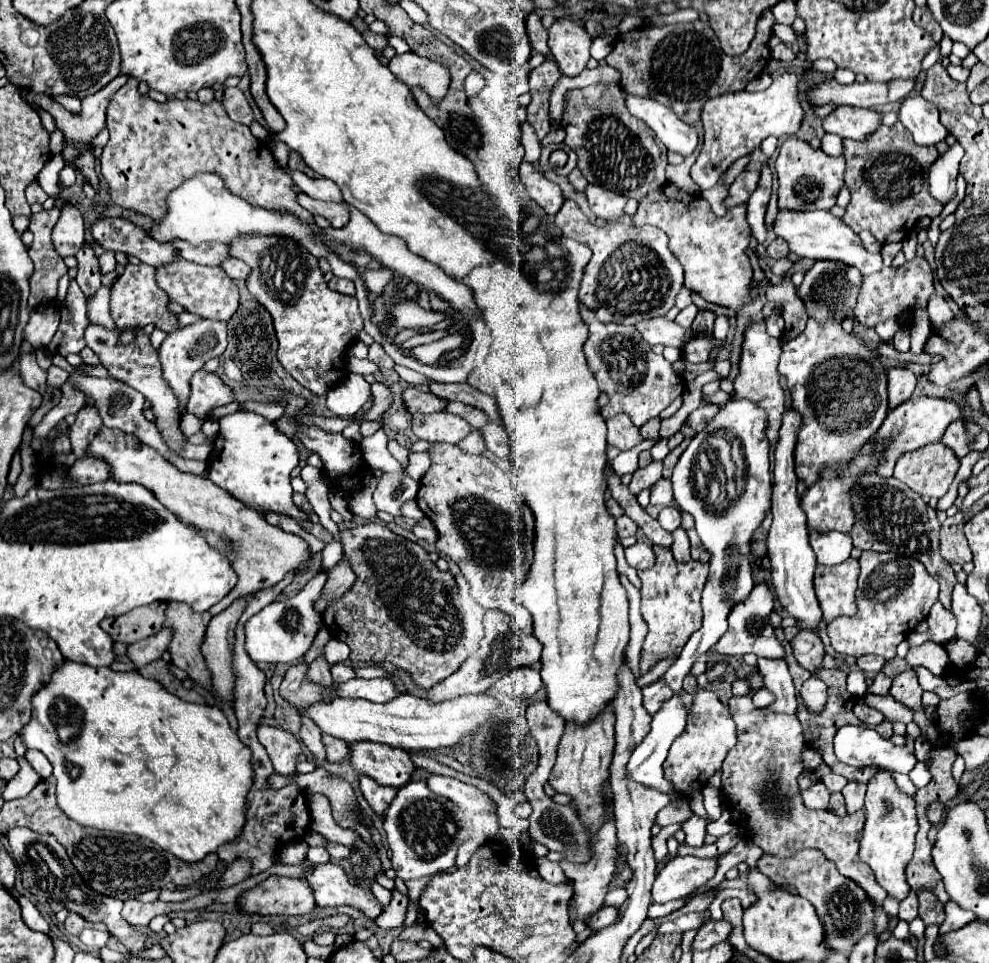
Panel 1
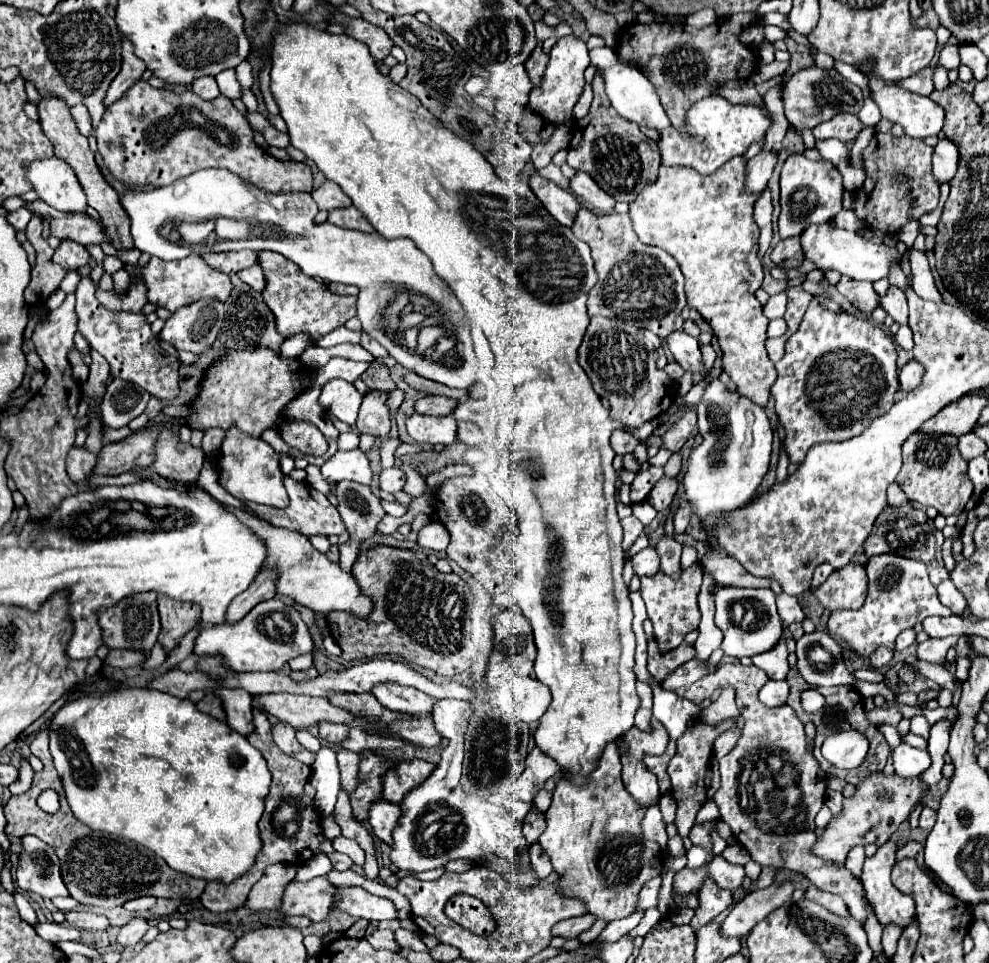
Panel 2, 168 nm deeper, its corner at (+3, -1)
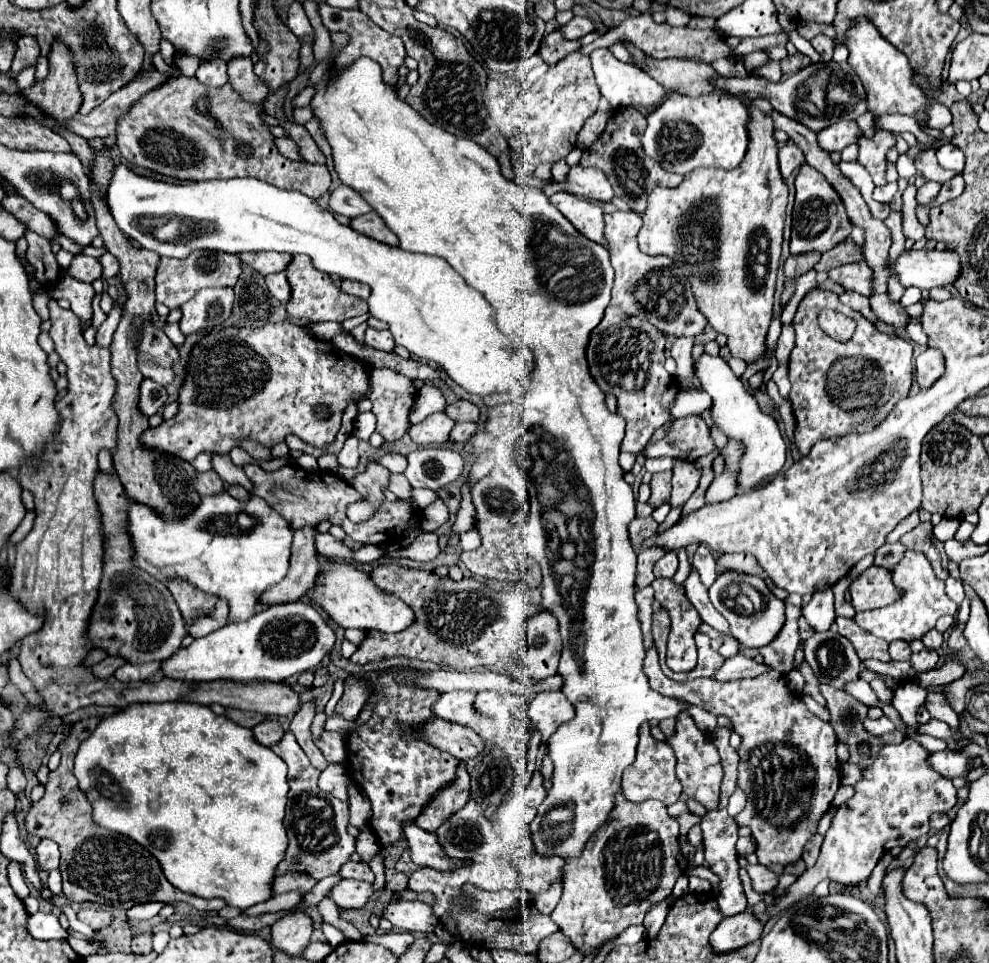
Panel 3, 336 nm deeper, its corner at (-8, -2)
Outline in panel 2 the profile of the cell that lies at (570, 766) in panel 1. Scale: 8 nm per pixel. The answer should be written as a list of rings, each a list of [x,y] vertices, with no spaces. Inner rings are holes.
[[[616,744],[604,750],[604,758],[600,758],[600,766],[592,772],[592,782],[588,786],[576,790],[568,782],[568,778],[556,776],[554,798],[546,812],[548,826],[538,842],[550,856],[554,872],[558,874],[556,888],[568,898],[582,900],[586,906],[586,914],[592,914],[596,920],[612,922],[636,912],[642,886],[662,872],[662,848],[656,842],[644,840],[642,836],[644,814],[646,808],[638,804],[636,798],[632,798],[632,794],[624,788],[622,762]]]

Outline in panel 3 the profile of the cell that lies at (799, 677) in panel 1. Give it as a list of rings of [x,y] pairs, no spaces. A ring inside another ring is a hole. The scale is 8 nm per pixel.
[[[819,685],[821,695],[827,699],[827,709],[831,713],[831,725],[835,729],[835,735],[841,743],[847,745],[849,749],[849,761],[853,765],[859,765],[861,769],[865,769],[867,765],[873,763],[873,759],[877,759],[879,751],[887,745],[885,737],[877,737],[871,735],[865,727],[863,721],[867,717],[869,707],[863,707],[863,703],[859,703],[853,695],[847,695],[845,691],[839,691],[835,687],[829,685]],[[867,741],[871,743],[871,757],[869,759],[861,759],[857,755],[857,743]]]

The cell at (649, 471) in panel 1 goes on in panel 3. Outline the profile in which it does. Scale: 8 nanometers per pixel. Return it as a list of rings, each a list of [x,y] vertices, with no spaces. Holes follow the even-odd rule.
[[[671,471],[655,473],[653,479],[651,479],[649,505],[651,507],[659,507],[661,503],[667,503],[669,501],[669,493],[671,493]]]

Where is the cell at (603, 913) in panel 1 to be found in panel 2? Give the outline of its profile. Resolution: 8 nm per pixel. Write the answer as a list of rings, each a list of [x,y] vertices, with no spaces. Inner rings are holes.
[[[584,914],[584,916],[578,916],[578,918],[568,918],[568,920],[558,922],[552,928],[552,936],[554,938],[572,940],[572,938],[578,938],[578,934],[582,934],[584,930],[588,930],[592,924],[594,924],[594,918],[590,914]]]

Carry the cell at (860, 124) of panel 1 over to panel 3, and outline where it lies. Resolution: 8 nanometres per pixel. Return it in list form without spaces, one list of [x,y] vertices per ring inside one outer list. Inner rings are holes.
[[[839,121],[839,123],[823,129],[817,139],[819,139],[819,145],[831,153],[831,151],[843,151],[843,147],[857,143],[857,139],[861,135],[863,133],[855,121]]]

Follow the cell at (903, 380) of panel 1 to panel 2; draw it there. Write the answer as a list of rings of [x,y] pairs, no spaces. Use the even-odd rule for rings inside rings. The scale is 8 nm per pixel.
[[[910,360],[904,368],[900,368],[900,374],[898,374],[900,392],[906,394],[906,392],[918,388],[920,382],[922,382],[922,374],[924,374],[924,368],[918,360]]]

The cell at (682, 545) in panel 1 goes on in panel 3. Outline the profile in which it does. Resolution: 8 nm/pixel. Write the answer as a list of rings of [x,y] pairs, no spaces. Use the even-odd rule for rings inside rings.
[[[699,545],[693,557],[693,567],[699,571],[703,585],[709,589],[711,583],[715,583],[717,575],[715,575],[715,559],[711,555],[711,551],[705,545]]]

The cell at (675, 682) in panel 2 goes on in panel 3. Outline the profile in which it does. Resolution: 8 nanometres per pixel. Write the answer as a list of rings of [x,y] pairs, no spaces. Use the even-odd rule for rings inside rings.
[[[735,655],[725,659],[723,667],[719,667],[713,675],[713,679],[717,681],[735,681],[741,677],[757,677],[759,673],[767,671],[767,665],[757,665],[751,657],[743,657],[743,655]]]

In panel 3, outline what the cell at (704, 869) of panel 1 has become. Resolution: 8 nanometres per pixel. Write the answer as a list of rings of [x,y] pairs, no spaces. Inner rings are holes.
[[[749,865],[749,877],[751,877],[751,885],[757,893],[771,891],[777,885],[777,875],[763,865]]]

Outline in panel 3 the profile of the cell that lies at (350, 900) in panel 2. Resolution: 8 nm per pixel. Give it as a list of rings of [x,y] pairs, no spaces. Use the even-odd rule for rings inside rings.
[[[397,901],[387,903],[381,911],[381,917],[389,919],[395,927],[411,933],[433,933],[437,919],[429,905],[421,901]]]

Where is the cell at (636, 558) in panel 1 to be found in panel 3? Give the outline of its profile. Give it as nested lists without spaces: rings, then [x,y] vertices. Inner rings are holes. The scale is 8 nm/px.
[[[665,553],[653,567],[655,577],[673,577],[677,571],[677,555],[675,553]]]

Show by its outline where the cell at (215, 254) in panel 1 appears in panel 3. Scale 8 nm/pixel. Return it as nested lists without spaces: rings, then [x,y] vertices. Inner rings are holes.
[[[263,251],[263,253],[241,253],[239,259],[247,265],[251,265],[257,273],[261,275],[271,275],[271,273],[279,273],[283,271],[289,261],[291,255],[287,253],[271,253],[271,251]]]

